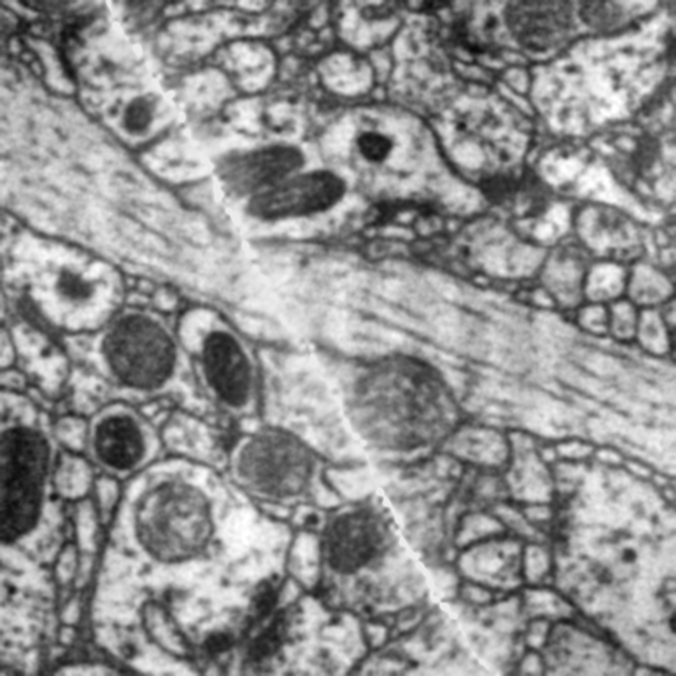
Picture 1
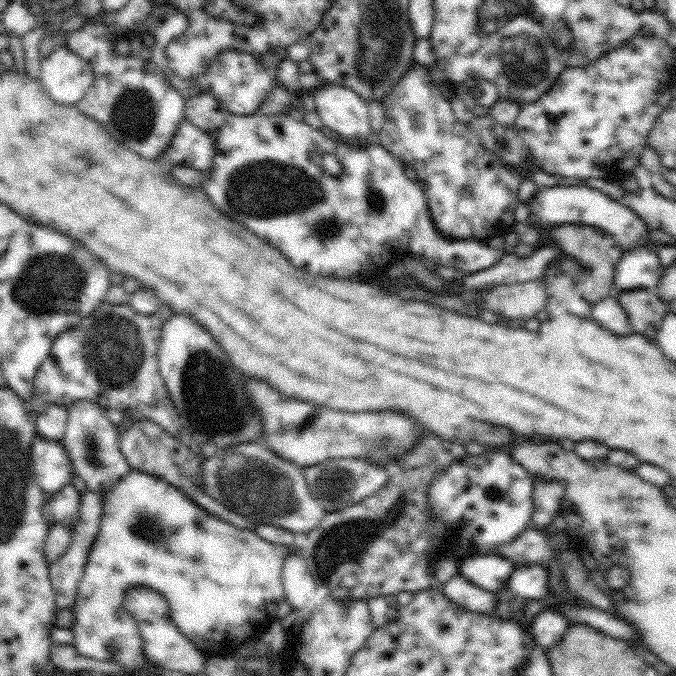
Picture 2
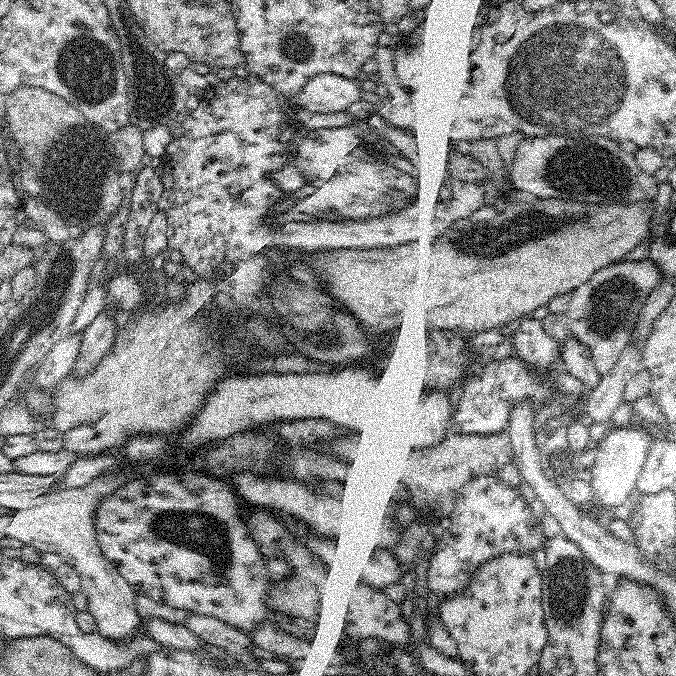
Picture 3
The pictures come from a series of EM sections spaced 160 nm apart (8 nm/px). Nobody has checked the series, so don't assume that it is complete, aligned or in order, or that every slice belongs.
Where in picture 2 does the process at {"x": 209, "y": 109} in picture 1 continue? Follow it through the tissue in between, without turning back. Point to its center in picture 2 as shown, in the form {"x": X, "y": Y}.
{"x": 207, "y": 112}

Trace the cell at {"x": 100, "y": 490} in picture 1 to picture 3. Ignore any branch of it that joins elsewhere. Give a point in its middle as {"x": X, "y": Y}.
{"x": 571, "y": 592}

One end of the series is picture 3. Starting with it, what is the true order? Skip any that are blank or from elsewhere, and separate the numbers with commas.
3, 2, 1

